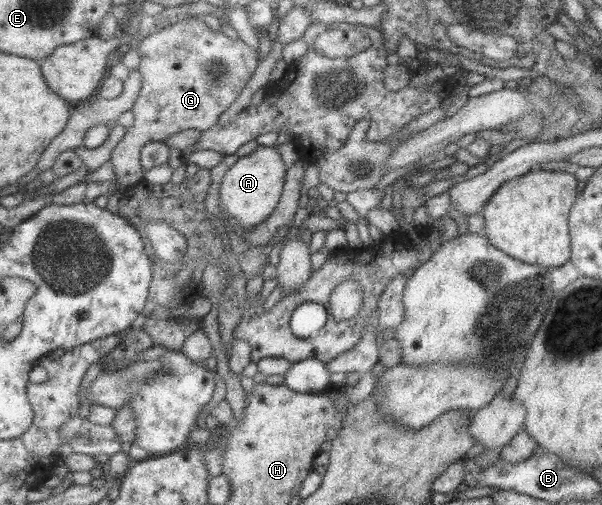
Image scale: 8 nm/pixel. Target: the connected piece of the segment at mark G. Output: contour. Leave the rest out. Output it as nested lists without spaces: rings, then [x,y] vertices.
[[[200,18],[155,30],[142,39],[137,52],[140,65],[136,70],[142,74],[142,87],[131,109],[134,125],[126,129],[110,158],[123,188],[145,178],[140,159],[145,145],[165,141],[188,128],[203,132],[217,125],[218,116],[235,102],[260,61],[259,50],[211,29]]]

